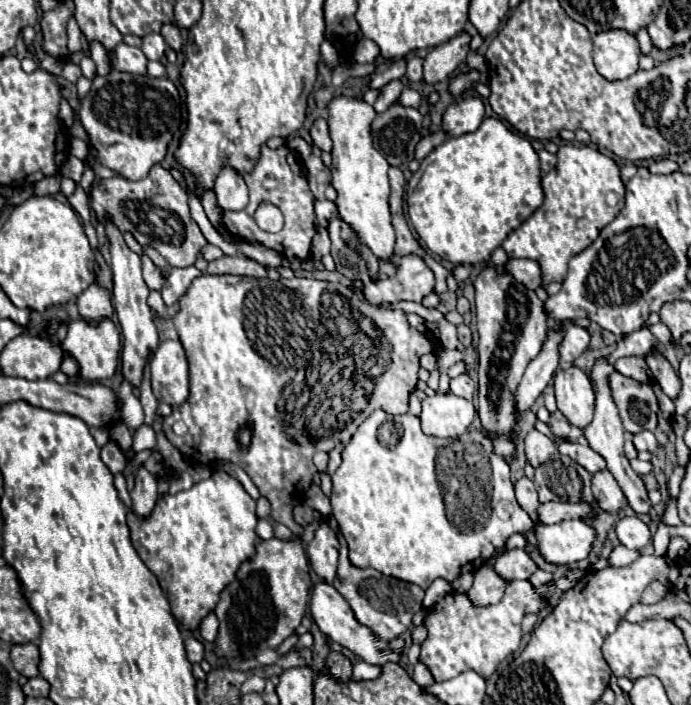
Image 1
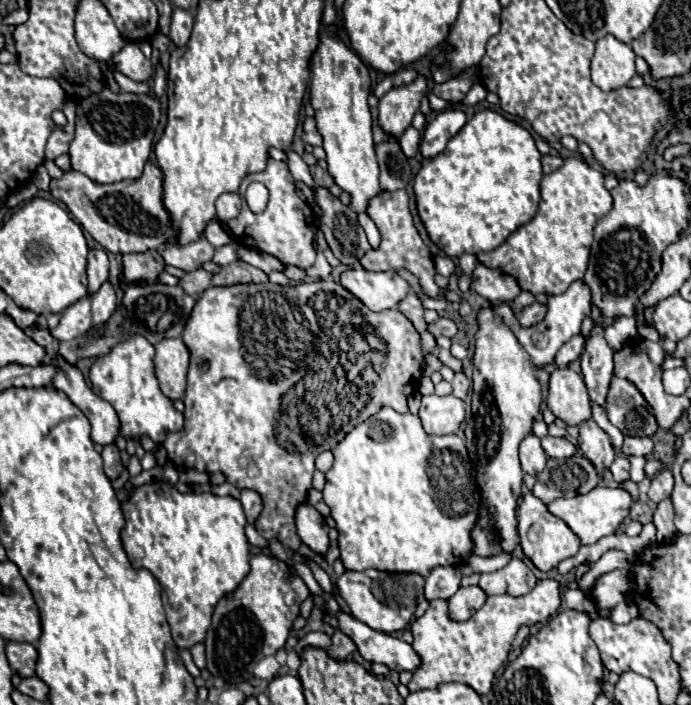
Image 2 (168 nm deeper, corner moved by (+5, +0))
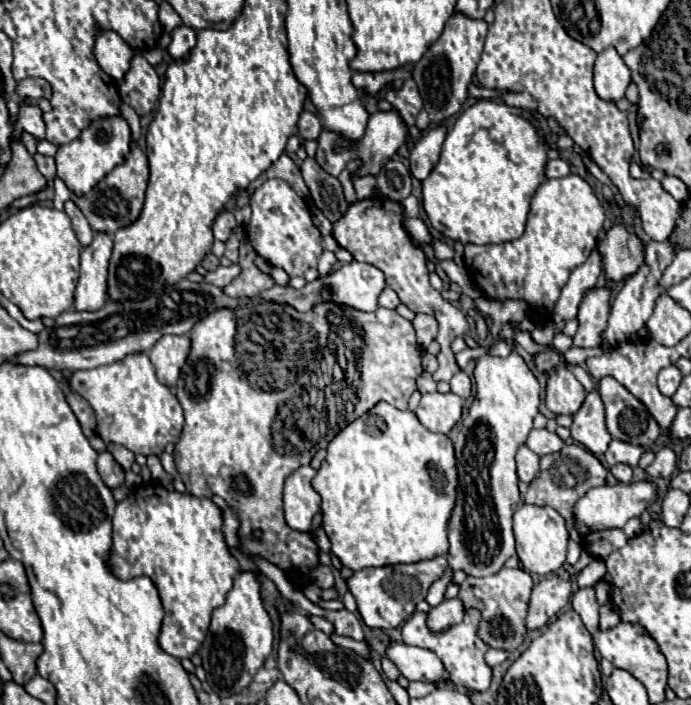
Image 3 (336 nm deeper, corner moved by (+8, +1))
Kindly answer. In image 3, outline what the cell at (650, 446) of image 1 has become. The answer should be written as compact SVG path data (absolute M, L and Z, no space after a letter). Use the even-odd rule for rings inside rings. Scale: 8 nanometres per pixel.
M613 439L609 443L609 449L605 453L605 461L609 465L615 465L615 463L625 463L625 465L631 465L635 467L639 457L645 453L645 447L641 445L629 445L627 441L617 441Z

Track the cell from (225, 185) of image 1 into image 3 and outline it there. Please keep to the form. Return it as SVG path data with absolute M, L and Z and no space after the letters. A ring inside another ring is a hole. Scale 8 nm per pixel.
M221 211L221 213L217 215L215 223L213 223L213 235L215 235L215 239L227 241L227 237L229 237L229 233L231 233L231 229L233 229L235 225L237 225L237 221L235 221L233 211Z

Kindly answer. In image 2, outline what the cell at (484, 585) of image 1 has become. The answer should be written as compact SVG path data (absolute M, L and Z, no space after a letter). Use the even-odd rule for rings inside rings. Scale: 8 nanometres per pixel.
M468 586L460 588L452 598L448 598L448 614L456 622L468 620L482 604L486 602L484 590L480 586Z

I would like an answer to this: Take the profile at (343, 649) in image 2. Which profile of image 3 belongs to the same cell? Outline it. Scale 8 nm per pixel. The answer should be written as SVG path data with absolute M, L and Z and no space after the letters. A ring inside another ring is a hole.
M321 611L321 615L331 621L334 625L335 633L339 635L345 635L345 637L351 637L355 641L363 641L363 629L361 629L361 623L359 619L349 613L349 611Z

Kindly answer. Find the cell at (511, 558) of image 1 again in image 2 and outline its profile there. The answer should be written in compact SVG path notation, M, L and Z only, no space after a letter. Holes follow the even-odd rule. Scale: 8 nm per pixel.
M512 558L512 562L492 574L480 574L478 586L490 596L490 594L510 594L510 596L524 596L536 586L536 576L532 570L518 558Z

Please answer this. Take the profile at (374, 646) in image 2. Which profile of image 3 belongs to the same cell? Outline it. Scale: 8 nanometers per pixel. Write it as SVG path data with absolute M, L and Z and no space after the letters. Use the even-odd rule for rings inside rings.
M391 641L385 653L387 659L391 659L401 671L401 675L409 681L443 681L447 677L439 657L429 649Z

